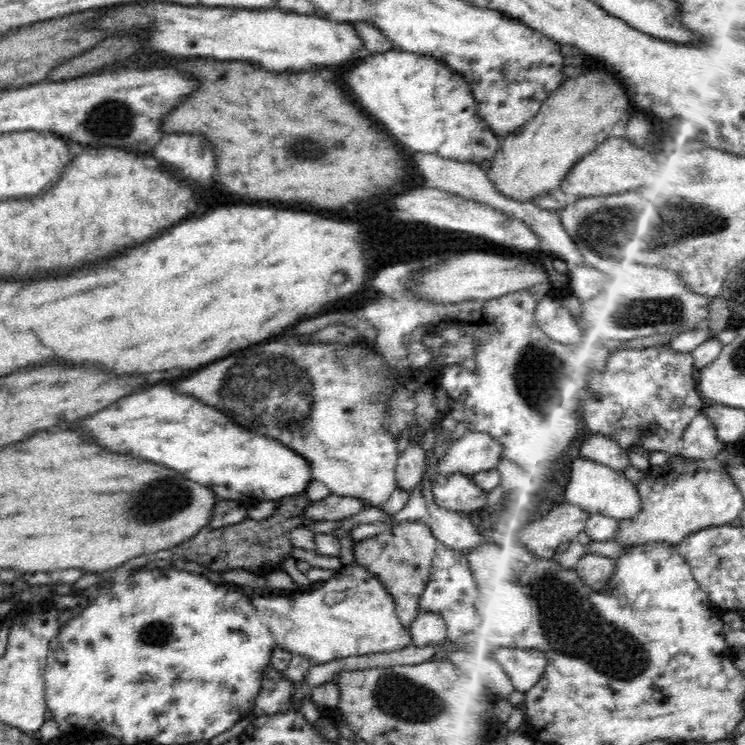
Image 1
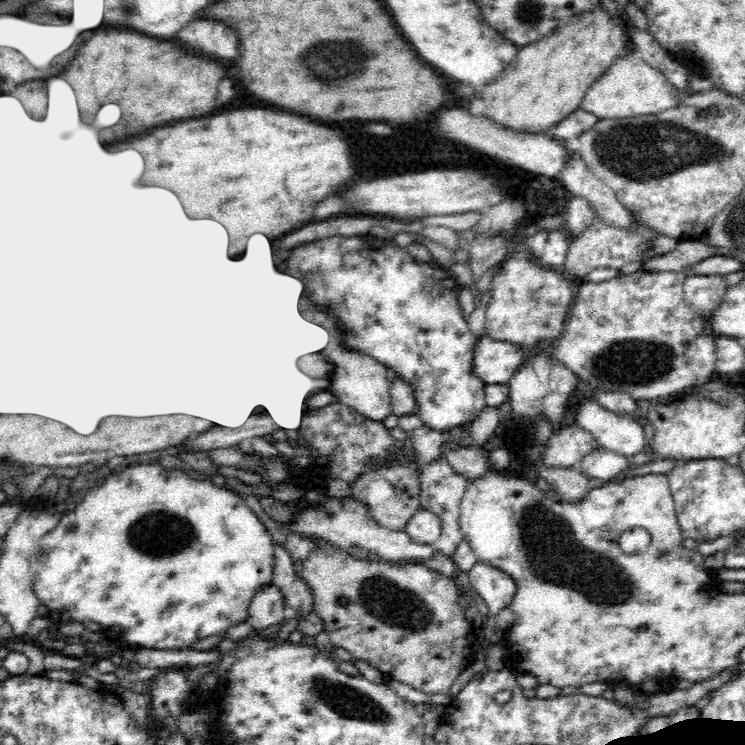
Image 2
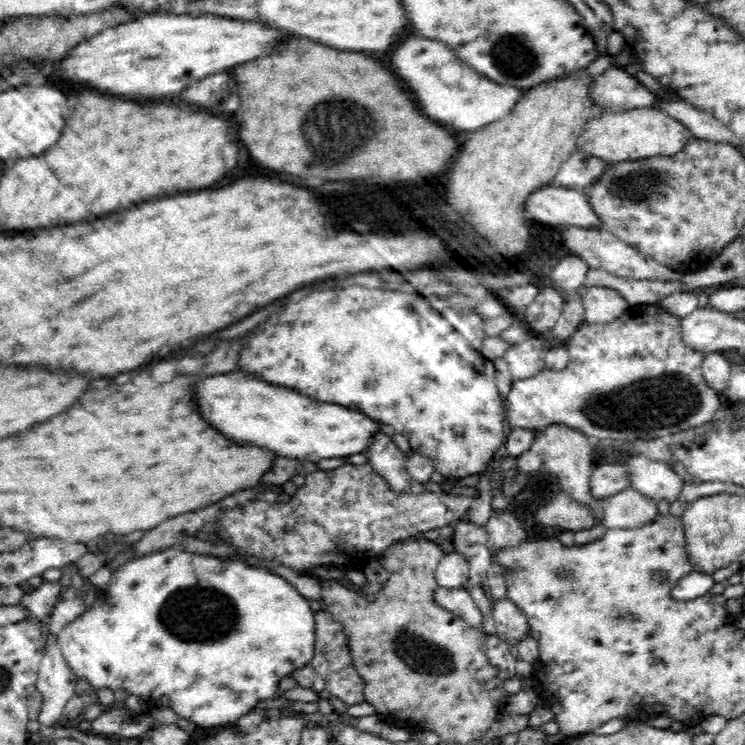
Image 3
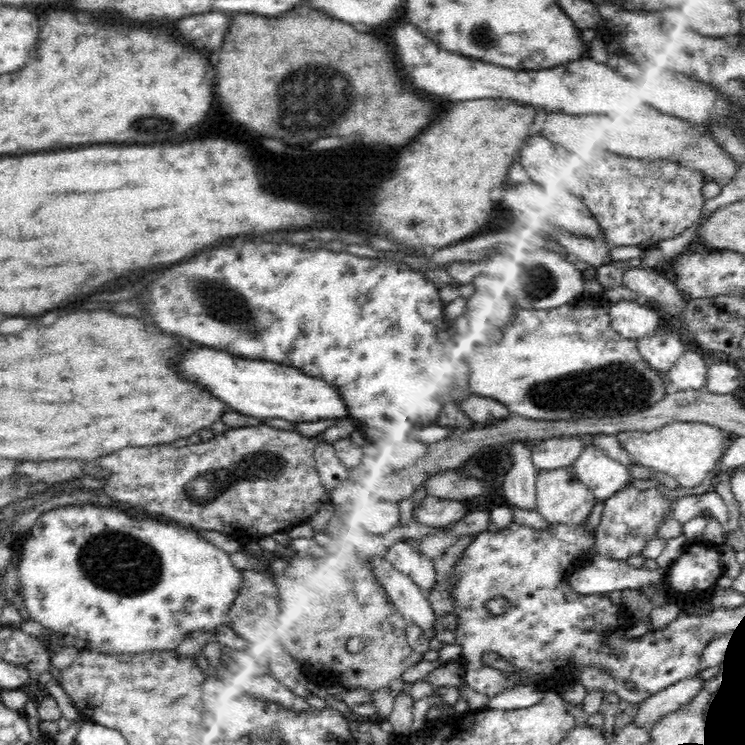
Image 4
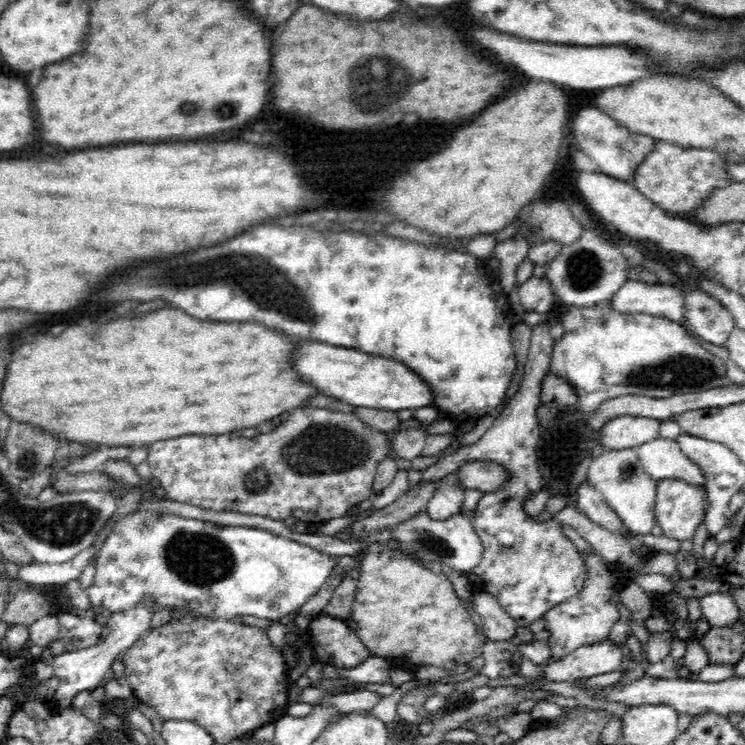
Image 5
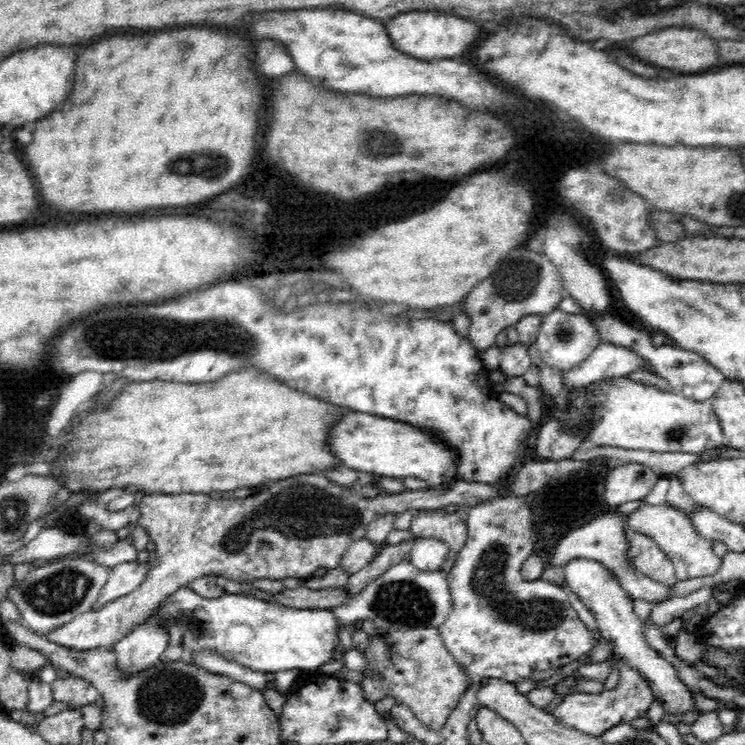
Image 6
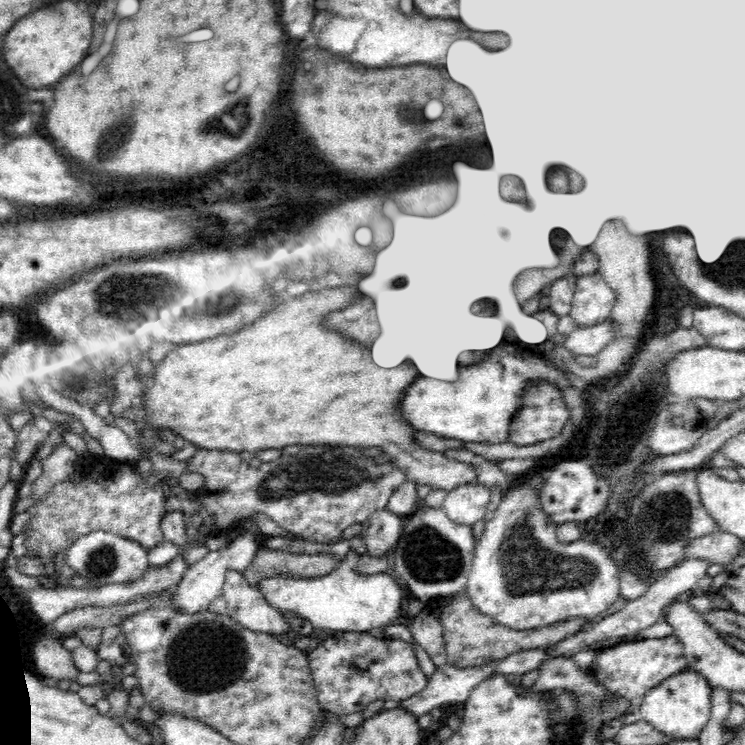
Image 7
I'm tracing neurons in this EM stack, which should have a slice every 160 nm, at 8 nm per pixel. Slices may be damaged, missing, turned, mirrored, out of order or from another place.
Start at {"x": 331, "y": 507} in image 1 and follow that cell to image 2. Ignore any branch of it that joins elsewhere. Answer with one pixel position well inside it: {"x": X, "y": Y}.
{"x": 263, "y": 425}

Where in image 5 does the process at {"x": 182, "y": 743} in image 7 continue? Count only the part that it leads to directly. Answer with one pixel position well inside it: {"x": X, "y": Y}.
{"x": 187, "y": 739}

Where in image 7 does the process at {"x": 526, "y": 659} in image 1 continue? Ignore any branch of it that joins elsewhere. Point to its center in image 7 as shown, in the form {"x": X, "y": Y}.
{"x": 434, "y": 557}

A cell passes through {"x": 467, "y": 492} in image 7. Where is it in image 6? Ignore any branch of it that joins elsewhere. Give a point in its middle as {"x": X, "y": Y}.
{"x": 429, "y": 555}

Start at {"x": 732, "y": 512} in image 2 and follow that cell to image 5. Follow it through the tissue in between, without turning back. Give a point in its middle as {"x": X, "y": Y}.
{"x": 679, "y": 508}

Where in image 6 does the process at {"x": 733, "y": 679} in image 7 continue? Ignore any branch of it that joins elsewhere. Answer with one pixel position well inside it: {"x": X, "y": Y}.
{"x": 612, "y": 606}

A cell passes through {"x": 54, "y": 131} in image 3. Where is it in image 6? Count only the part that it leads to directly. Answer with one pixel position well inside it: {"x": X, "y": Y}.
{"x": 23, "y": 88}

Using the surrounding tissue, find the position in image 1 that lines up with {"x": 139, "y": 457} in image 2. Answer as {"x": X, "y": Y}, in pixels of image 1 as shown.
{"x": 148, "y": 559}

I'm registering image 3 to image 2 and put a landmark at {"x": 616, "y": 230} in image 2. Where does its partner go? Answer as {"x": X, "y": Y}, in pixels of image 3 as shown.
{"x": 616, "y": 271}

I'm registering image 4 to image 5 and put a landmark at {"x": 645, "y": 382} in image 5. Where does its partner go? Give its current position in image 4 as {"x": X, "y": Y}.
{"x": 592, "y": 397}

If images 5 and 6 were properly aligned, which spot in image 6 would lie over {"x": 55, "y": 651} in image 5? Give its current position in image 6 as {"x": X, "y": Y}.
{"x": 41, "y": 718}

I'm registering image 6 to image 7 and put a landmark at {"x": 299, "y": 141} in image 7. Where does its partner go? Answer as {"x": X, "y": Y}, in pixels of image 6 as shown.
{"x": 286, "y": 172}

